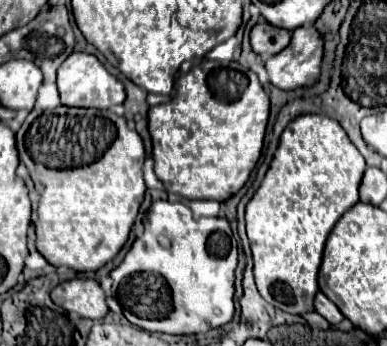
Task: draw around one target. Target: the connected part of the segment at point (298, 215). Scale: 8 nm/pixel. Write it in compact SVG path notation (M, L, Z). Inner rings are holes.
M301 115L281 135L279 149L271 161L271 167L255 191L253 199L247 203L245 221L247 221L247 237L253 251L255 261L255 283L261 293L273 307L291 313L303 315L315 311L313 299L319 291L317 273L323 259L325 241L341 219L341 215L359 201L359 183L363 179L365 159L357 151L357 147L349 141L343 127L323 115Z

